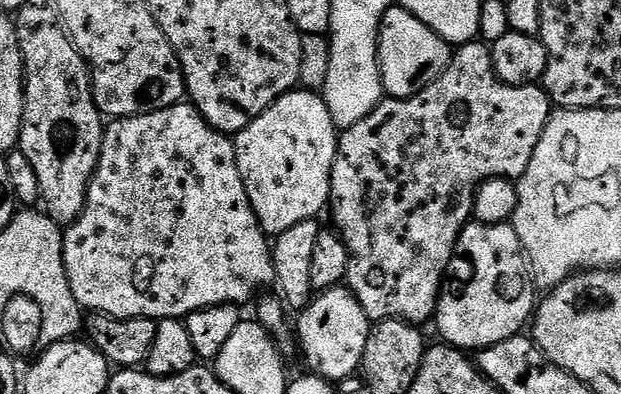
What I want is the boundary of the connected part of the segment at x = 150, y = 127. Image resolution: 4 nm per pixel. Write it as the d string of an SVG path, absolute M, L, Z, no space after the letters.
M182 102L158 112L145 112L142 116L123 116L114 119L106 127L101 157L89 183L83 214L79 214L76 222L64 229L63 235L65 238L63 262L67 270L67 282L71 286L71 294L86 313L102 312L124 320L131 318L147 318L158 322L181 320L193 312L204 308L214 308L220 304L245 306L249 299L252 301L258 293L265 290L260 290L260 288L265 288L268 284L270 287L275 281L271 240L261 229L261 223L257 220L255 210L247 198L247 190L239 174L234 141L226 133L219 132L209 125L202 118L201 113L189 102Z

